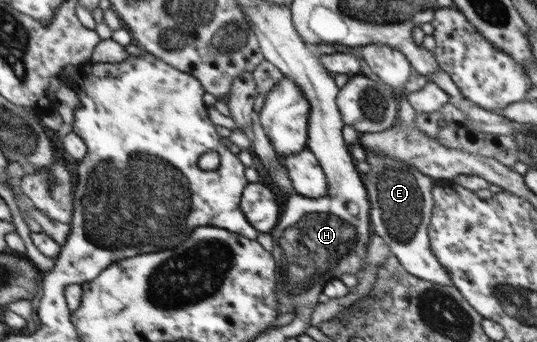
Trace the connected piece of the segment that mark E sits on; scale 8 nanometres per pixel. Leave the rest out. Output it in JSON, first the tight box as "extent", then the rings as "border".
{"extent":[362,152,453,287],"border":[[[366,152],[366,162],[370,164],[371,170],[362,174],[362,179],[371,205],[372,232],[385,241],[391,254],[397,257],[409,274],[437,285],[453,287],[446,268],[437,260],[430,247],[428,228],[435,204],[432,195],[434,179],[402,160]]]}

